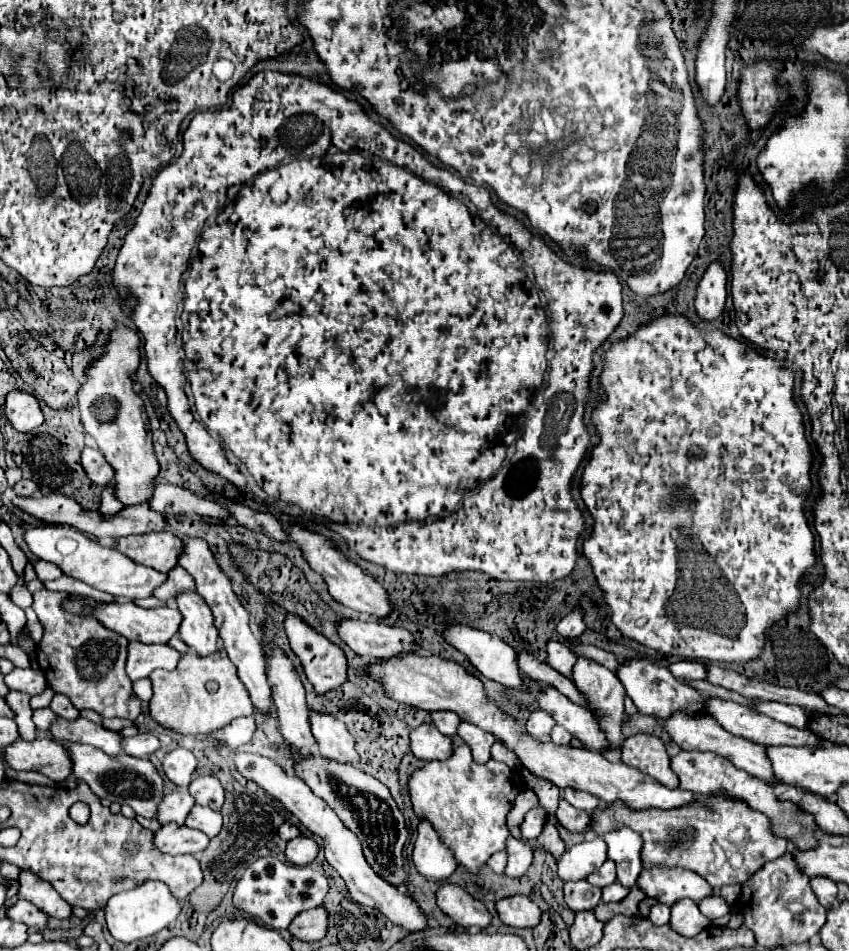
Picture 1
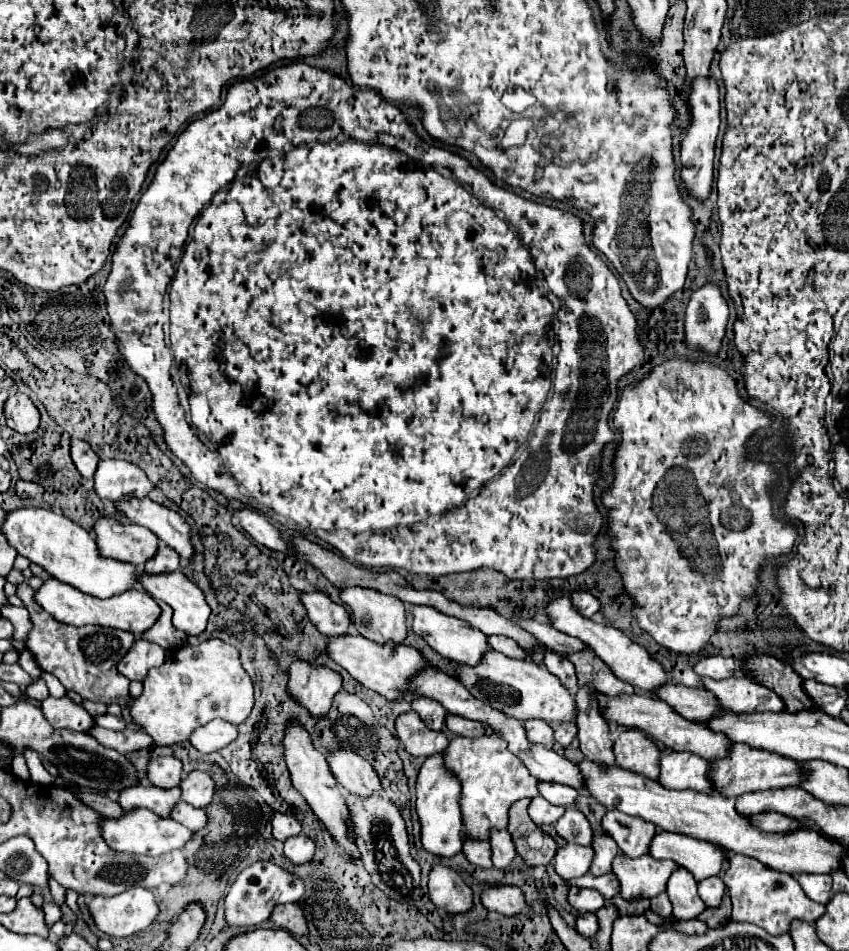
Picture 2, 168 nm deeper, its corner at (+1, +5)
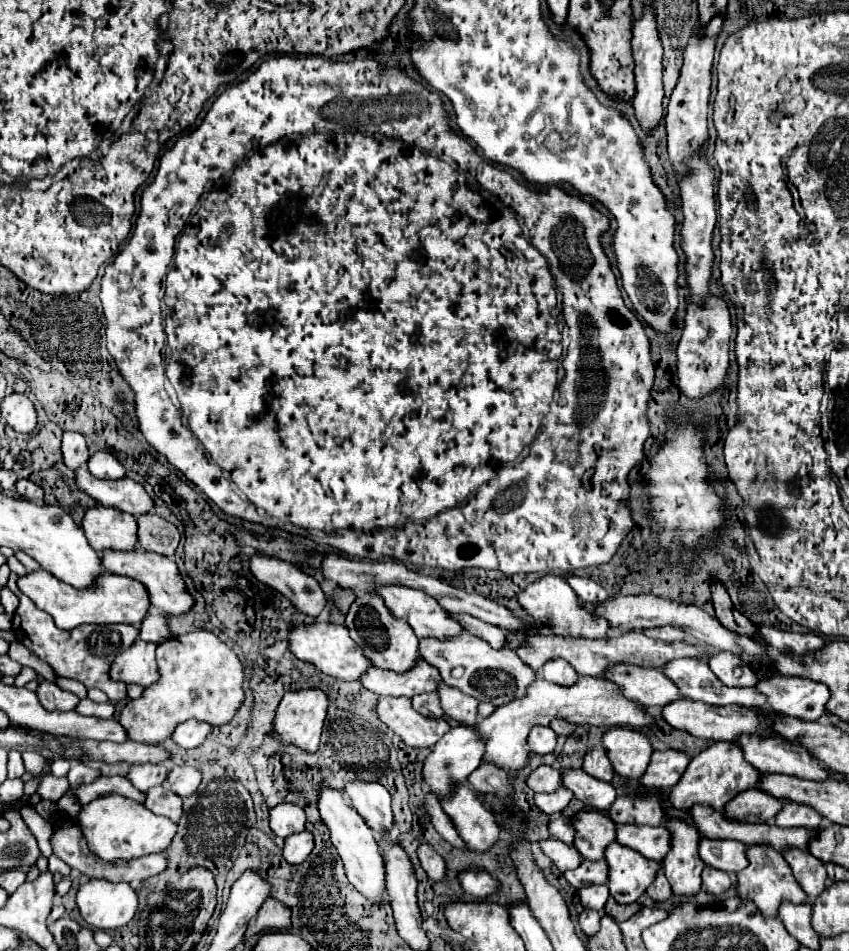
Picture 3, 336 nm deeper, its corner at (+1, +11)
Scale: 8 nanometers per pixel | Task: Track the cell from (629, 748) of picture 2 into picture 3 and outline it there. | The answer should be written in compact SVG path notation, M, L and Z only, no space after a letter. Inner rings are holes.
M610 727L602 737L614 771L626 779L640 779L650 765L652 745L646 733L630 727Z

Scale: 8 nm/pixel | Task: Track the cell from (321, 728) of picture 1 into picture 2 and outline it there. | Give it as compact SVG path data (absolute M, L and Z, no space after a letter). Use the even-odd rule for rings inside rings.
M342 749L342 751L332 751L330 755L326 755L326 759L332 769L332 775L348 793L366 799L382 791L380 777L372 769L372 765L358 753Z

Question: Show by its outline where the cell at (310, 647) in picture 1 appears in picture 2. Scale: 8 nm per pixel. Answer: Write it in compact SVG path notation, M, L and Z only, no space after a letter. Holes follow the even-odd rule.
M294 663L286 691L290 699L308 709L312 717L322 717L330 711L334 695L342 689L342 677L326 667L306 667Z

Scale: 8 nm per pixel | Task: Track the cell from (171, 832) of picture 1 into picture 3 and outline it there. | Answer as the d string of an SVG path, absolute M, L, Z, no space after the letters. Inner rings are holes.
M106 795L84 805L78 813L78 821L82 825L82 833L88 841L88 847L104 861L134 859L148 853L160 853L172 843L178 831L178 825L168 817L154 815L142 803L120 795Z

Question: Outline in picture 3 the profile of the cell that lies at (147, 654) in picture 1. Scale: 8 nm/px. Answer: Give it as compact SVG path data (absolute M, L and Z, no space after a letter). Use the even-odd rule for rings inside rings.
M142 639L134 641L130 649L122 651L110 669L110 677L124 683L138 683L142 687L150 687L158 681L156 667L156 643L146 643Z

